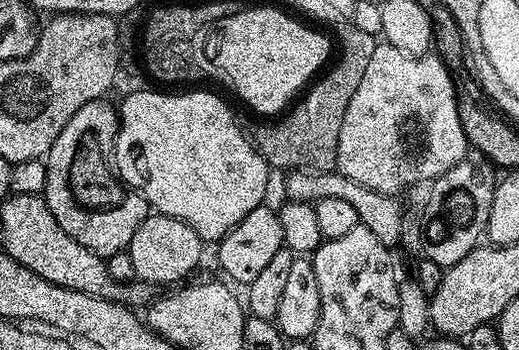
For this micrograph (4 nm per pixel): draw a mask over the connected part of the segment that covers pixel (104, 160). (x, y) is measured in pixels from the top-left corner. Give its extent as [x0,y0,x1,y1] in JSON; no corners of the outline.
[42,99,150,257]

